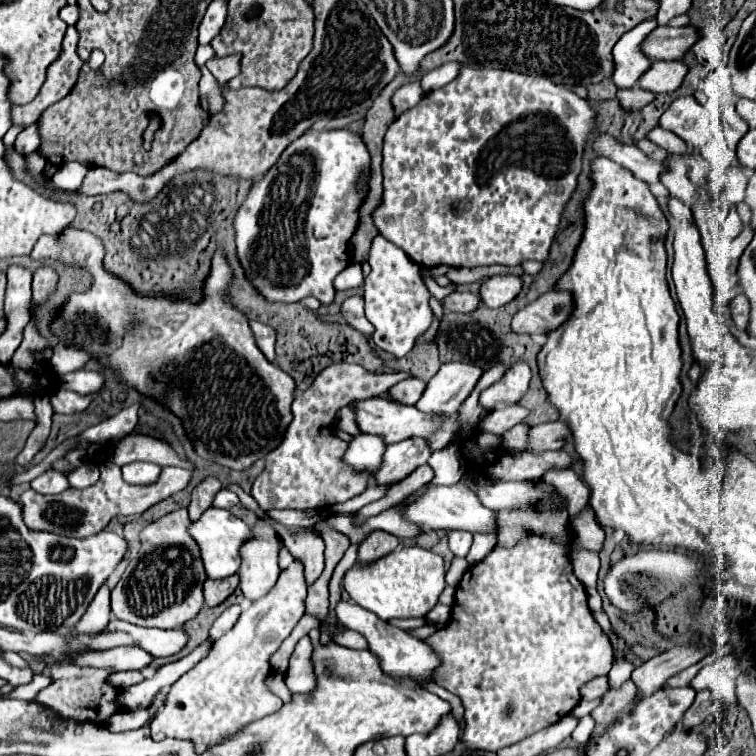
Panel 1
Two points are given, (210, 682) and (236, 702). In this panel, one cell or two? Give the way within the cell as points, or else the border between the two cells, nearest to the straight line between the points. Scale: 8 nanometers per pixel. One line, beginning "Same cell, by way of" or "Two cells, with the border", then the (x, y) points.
Same cell, by way of (223, 692)

